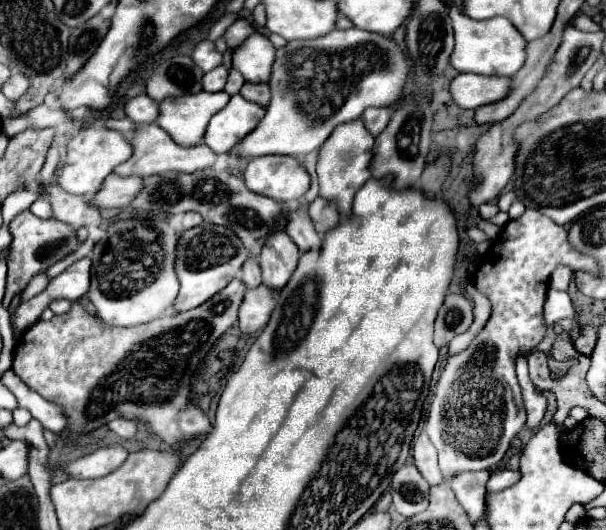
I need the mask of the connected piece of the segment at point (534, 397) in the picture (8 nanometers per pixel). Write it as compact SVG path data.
M521 353L517 357L517 379L521 385L521 393L523 393L523 407L527 413L527 421L525 421L525 429L537 429L541 425L541 419L545 415L547 408L547 399L545 395L531 383L529 373L527 373L527 359L525 353Z

